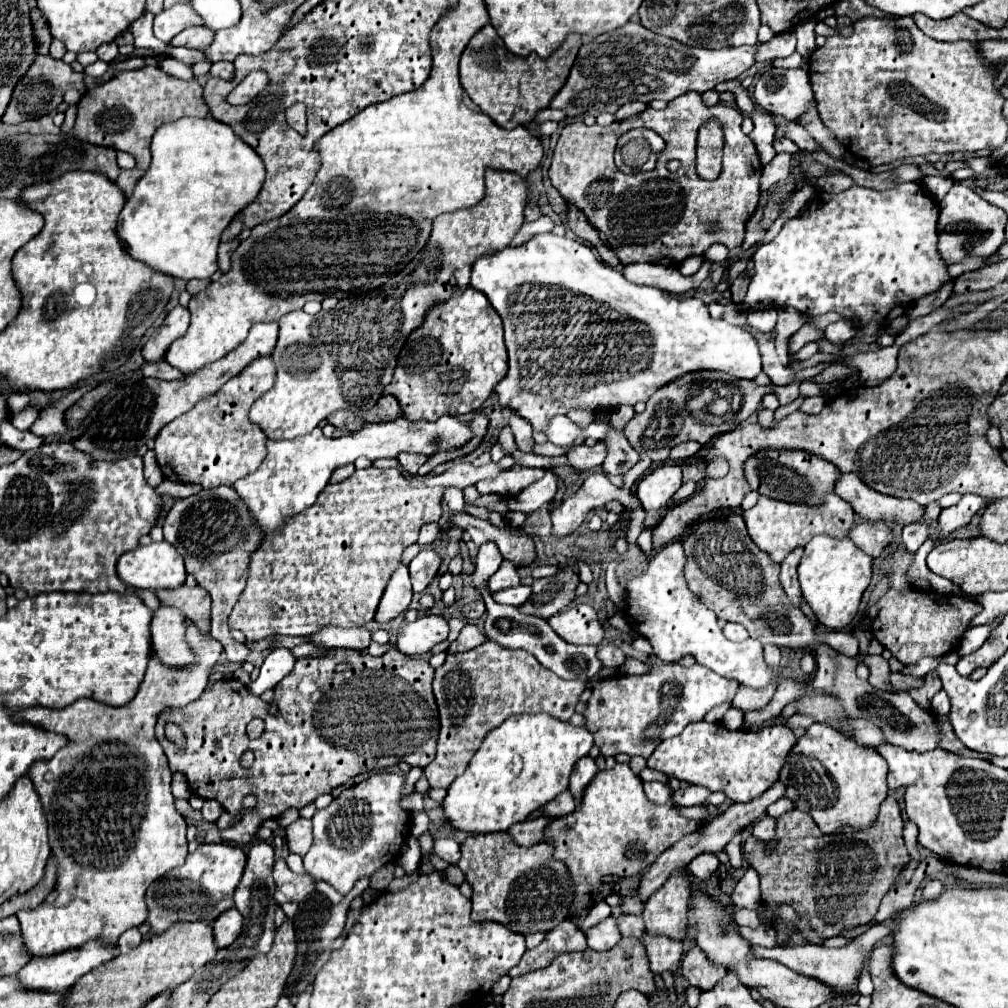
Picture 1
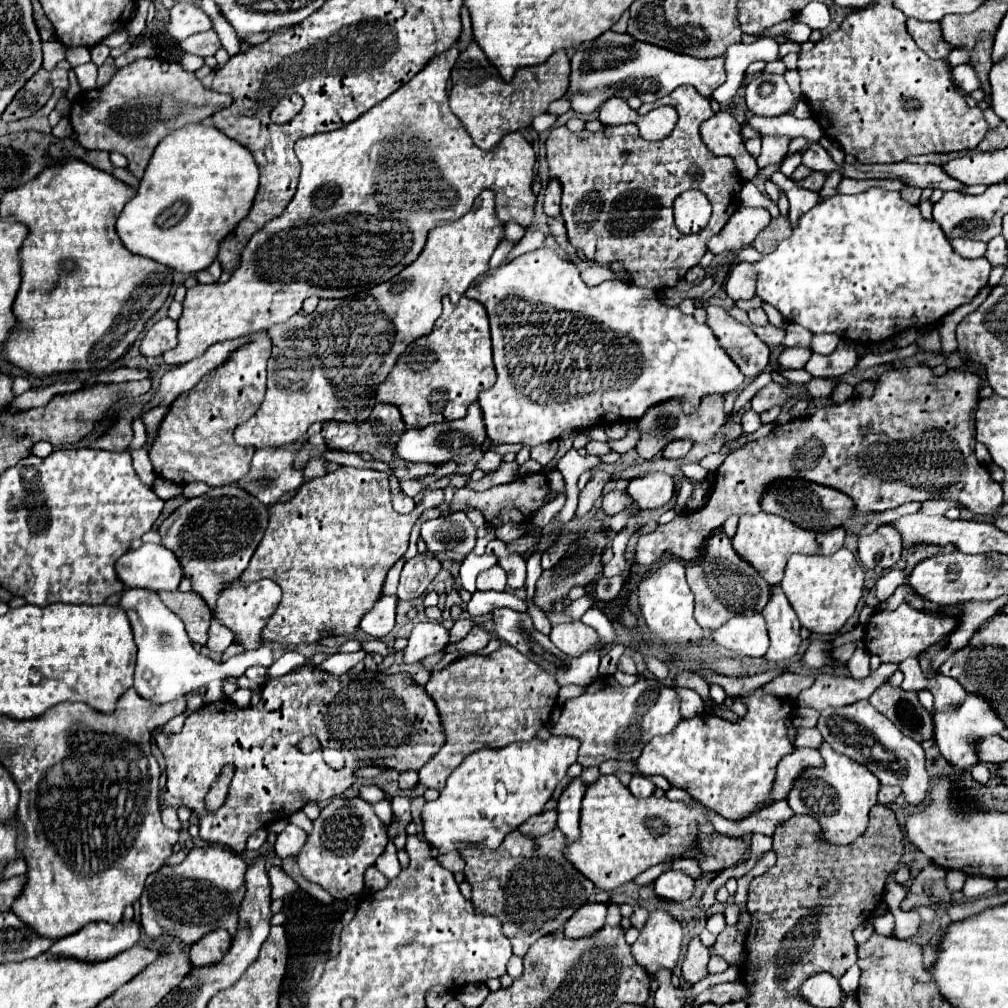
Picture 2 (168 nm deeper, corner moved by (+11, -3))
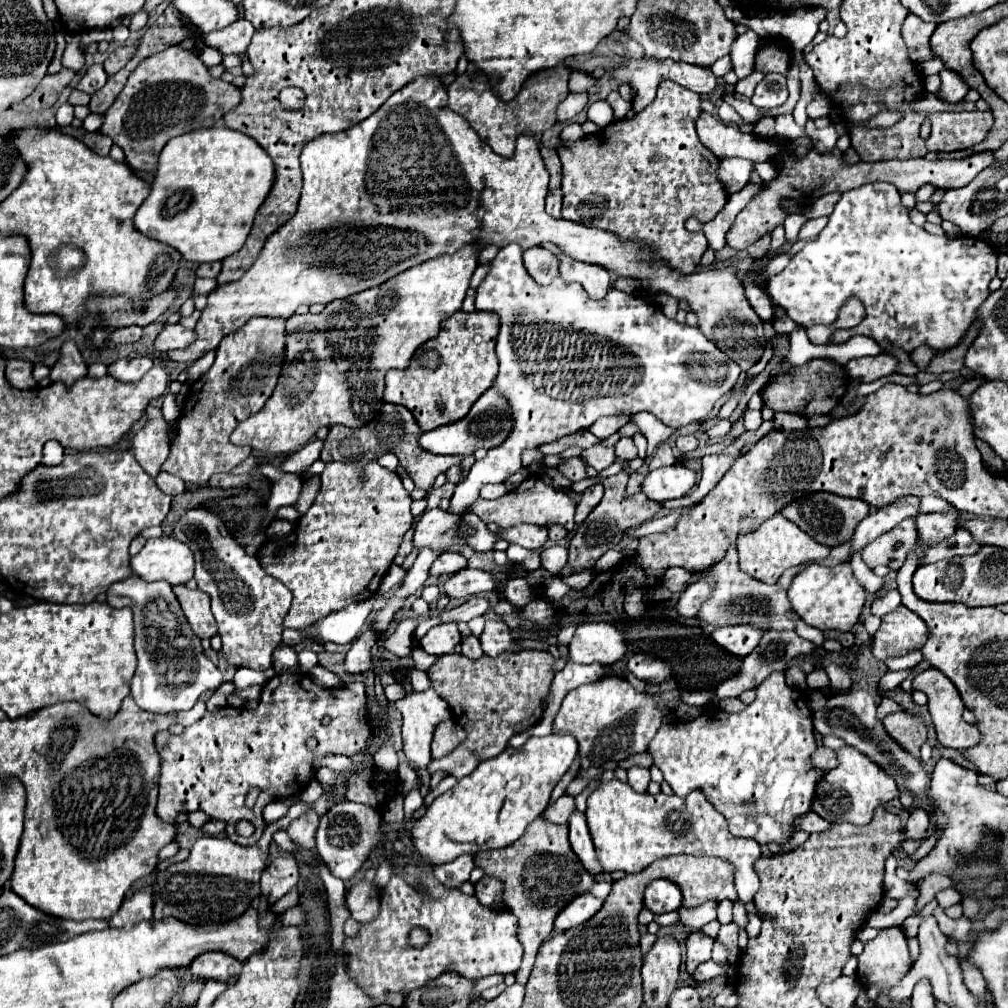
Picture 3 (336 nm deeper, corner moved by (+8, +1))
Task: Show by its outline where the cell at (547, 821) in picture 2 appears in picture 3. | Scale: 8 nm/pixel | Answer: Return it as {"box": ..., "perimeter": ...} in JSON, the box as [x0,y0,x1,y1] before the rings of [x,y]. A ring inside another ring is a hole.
{"box":[543,795,575,823],"perimeter":[[[563,795],[551,807],[547,807],[543,817],[551,823],[567,823],[573,811],[575,811],[575,799],[571,795]]]}

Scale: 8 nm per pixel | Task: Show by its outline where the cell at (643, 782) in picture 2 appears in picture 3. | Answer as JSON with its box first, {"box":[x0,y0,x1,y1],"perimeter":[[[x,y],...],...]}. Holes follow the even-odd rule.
{"box":[627,767,649,793],"perimeter":[[[631,767],[631,769],[627,769],[627,773],[629,773],[629,785],[635,789],[635,791],[639,791],[639,793],[645,793],[647,791],[647,785],[649,785],[649,769],[645,769],[645,767]]]}

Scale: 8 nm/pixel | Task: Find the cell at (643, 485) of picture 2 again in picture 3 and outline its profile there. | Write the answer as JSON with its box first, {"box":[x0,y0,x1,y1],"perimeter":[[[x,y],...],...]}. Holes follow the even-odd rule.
{"box":[643,463,697,501],"perimeter":[[[675,463],[669,467],[659,467],[647,475],[643,481],[643,493],[651,501],[669,501],[687,495],[697,483],[697,475],[693,469]]]}

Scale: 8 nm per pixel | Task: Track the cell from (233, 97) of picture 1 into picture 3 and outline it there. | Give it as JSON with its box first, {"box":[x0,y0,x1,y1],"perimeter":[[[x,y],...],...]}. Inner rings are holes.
{"box":[99,45,239,173],"perimeter":[[[171,45],[141,61],[141,65],[129,75],[123,91],[103,115],[105,123],[99,131],[109,135],[113,143],[125,151],[127,165],[137,171],[155,173],[159,153],[169,139],[195,129],[213,127],[217,119],[239,103],[239,87],[211,77],[201,57],[193,51],[183,49],[181,45]]]}

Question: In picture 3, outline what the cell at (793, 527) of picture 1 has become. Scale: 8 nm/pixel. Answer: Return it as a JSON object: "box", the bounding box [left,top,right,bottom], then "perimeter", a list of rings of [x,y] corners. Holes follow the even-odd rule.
{"box":[737,513,829,583],"perimeter":[[[777,513],[771,521],[765,521],[755,533],[739,535],[737,553],[739,553],[741,571],[745,571],[747,575],[751,575],[763,583],[777,583],[777,579],[783,575],[785,569],[813,561],[813,559],[825,559],[829,555],[829,547],[815,543],[795,523],[791,523],[781,513]]]}

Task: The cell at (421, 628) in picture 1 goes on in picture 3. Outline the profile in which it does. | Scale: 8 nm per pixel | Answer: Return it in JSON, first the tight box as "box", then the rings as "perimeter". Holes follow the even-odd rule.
{"box":[419,623,461,655],"perimeter":[[[443,623],[433,627],[419,643],[429,655],[445,655],[453,653],[455,647],[461,643],[461,633],[457,623]]]}

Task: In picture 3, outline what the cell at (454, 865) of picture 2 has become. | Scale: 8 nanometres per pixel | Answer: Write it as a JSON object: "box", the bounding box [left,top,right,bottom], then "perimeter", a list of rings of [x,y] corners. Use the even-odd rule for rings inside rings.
{"box":[433,855,475,889],"perimeter":[[[461,855],[447,865],[433,867],[433,875],[445,889],[461,889],[475,867],[475,855]]]}

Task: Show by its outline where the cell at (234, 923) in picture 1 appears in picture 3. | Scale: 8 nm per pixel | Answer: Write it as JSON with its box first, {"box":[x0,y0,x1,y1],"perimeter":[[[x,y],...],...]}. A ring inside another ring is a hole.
{"box":[189,953,241,983],"perimeter":[[[203,953],[189,965],[189,971],[197,979],[235,983],[241,975],[241,963],[227,953]]]}

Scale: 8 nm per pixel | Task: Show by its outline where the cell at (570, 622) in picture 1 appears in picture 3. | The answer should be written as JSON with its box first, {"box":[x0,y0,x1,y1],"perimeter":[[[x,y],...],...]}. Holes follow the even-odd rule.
{"box":[569,621,627,665],"perimeter":[[[609,621],[581,623],[569,645],[569,657],[575,663],[613,665],[627,651],[621,633]]]}

